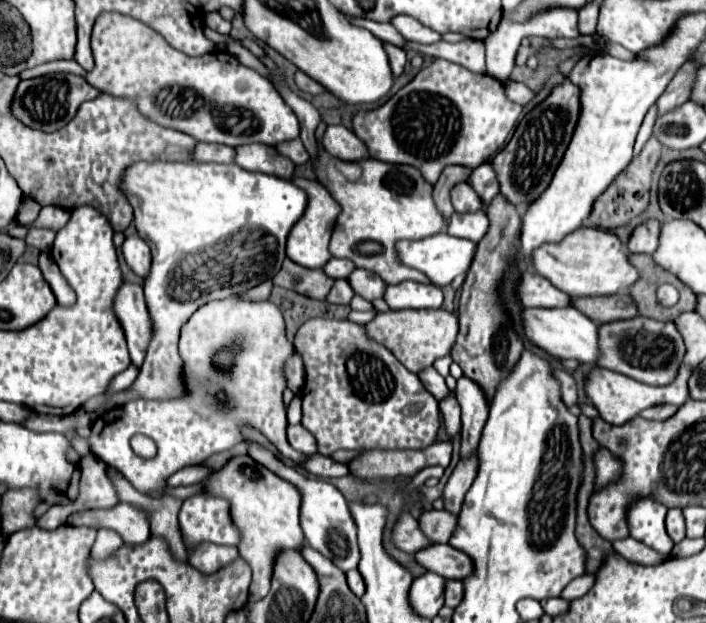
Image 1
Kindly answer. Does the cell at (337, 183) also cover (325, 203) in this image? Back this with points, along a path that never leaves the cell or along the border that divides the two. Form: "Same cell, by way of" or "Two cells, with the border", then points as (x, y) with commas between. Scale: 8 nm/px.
Two cells, with the border (317, 180), (324, 187), (328, 188), (328, 191), (332, 193), (332, 197), (341, 205), (341, 213), (336, 221), (336, 226), (333, 228), (330, 243)

